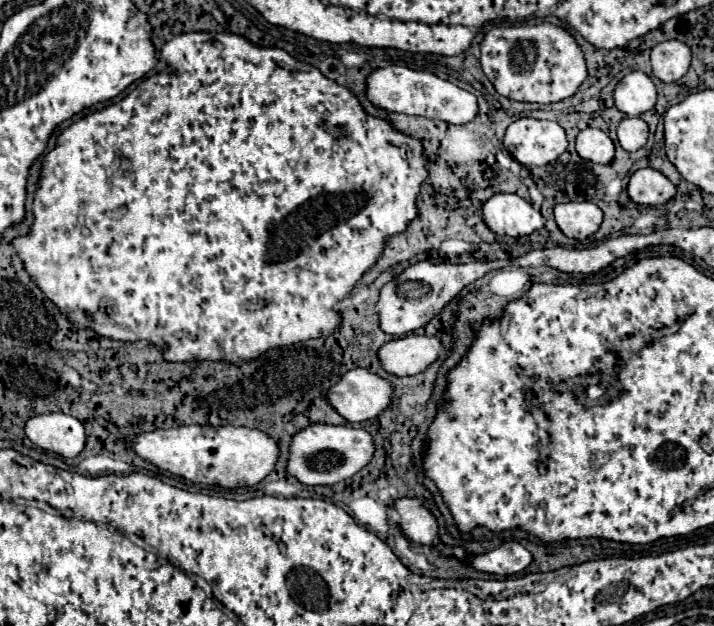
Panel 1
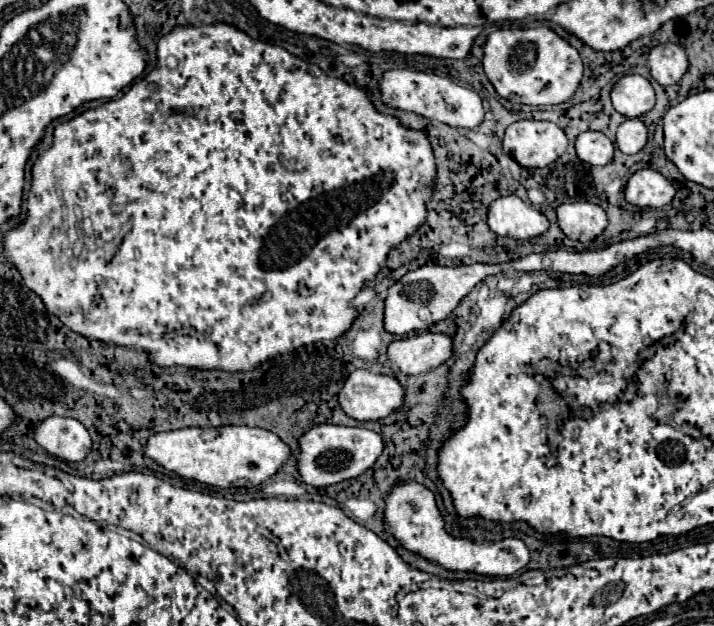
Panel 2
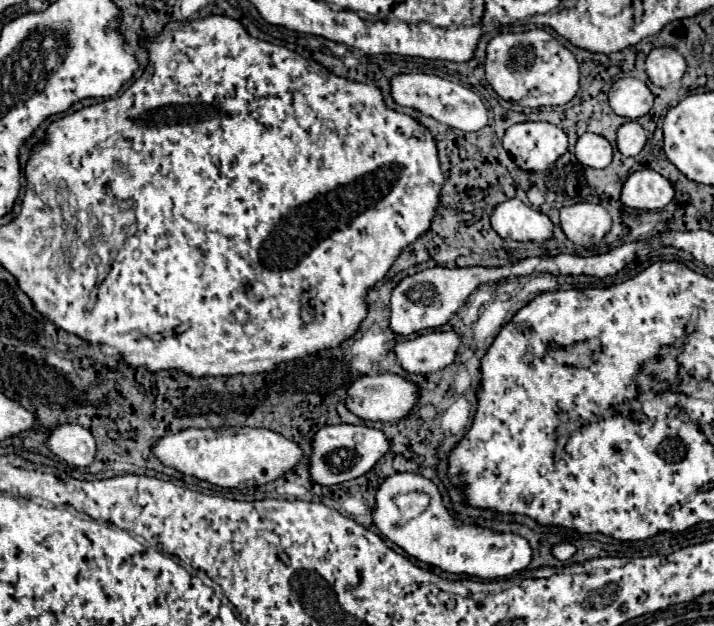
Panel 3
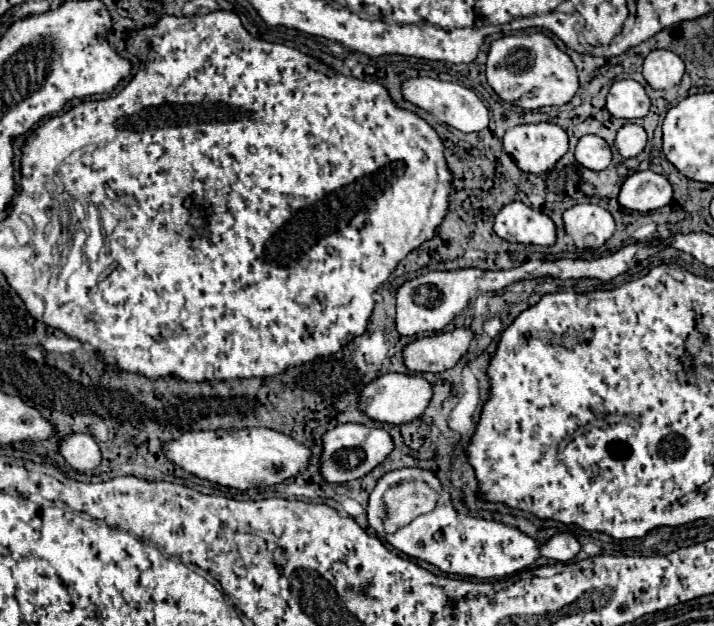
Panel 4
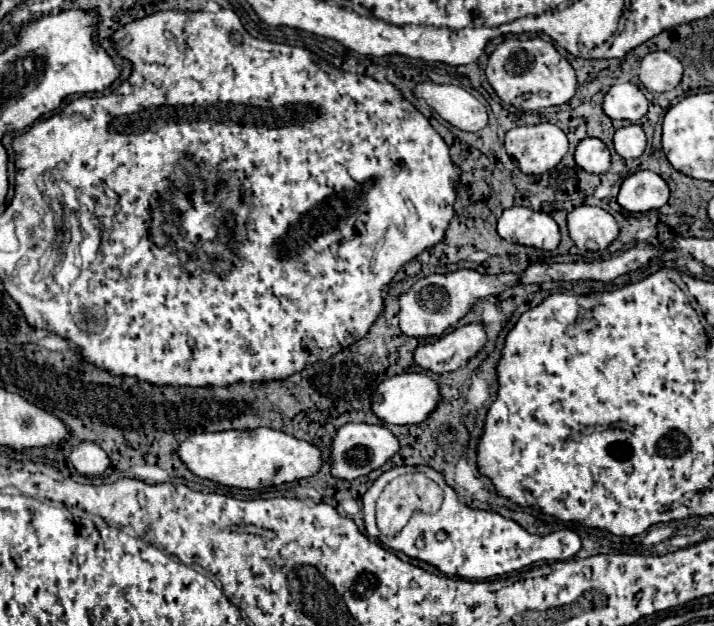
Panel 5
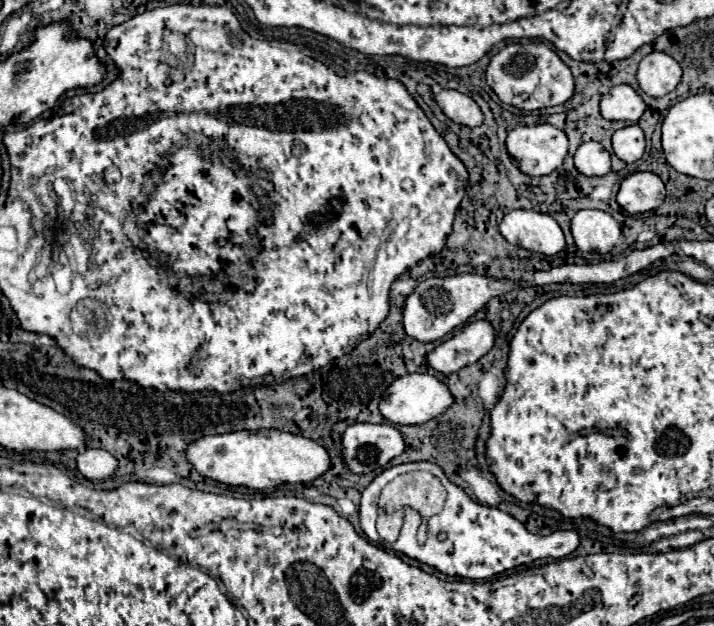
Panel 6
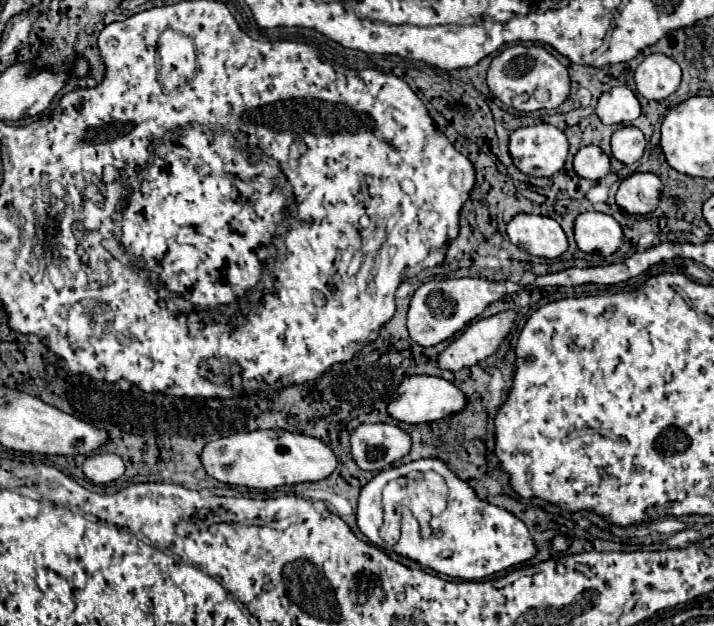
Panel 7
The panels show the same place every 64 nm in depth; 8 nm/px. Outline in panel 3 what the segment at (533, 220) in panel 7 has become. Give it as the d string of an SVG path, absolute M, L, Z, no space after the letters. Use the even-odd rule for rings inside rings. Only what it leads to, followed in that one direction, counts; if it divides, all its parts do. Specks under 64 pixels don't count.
M518 198L500 202L494 208L494 214L490 216L490 224L498 236L518 242L542 242L552 236L550 218Z

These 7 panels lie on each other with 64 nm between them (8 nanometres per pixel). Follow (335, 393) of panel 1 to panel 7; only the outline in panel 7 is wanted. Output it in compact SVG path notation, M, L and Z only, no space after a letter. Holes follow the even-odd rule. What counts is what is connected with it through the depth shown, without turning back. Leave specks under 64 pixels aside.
M408 376L400 382L400 396L396 400L388 402L388 414L406 424L420 424L420 422L434 422L444 416L450 416L452 412L458 412L464 408L466 396L448 380L436 378L436 376Z

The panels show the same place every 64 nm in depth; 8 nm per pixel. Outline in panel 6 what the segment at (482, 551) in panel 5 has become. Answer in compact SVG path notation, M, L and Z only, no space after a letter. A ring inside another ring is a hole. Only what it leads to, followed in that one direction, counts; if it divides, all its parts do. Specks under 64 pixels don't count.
M412 462L412 464L392 466L388 470L384 470L380 476L376 476L372 480L372 484L362 492L360 526L372 542L386 546L386 542L376 532L376 504L378 504L378 496L380 496L382 488L386 486L386 482L394 480L398 474L414 472L414 470L432 472L448 490L448 498L446 498L442 512L428 520L428 540L424 542L424 546L420 546L417 541L417 530L422 524L422 518L415 510L407 508L400 535L396 542L391 545L391 549L395 553L406 554L408 558L416 558L418 562L424 562L424 564L436 568L438 572L442 572L446 576L458 576L458 578L468 578L468 580L484 580L484 578L492 578L496 574L502 574L506 570L530 564L530 562L540 560L540 558L562 560L562 558L570 556L580 544L578 534L574 530L566 530L566 548L560 548L562 542L560 542L558 534L550 534L550 536L530 534L524 528L524 524L518 522L516 518L512 518L510 514L500 512L498 508L490 508L490 506L482 506L482 504L472 502L466 496L466 492L462 488L454 486L446 478L446 474L432 462Z

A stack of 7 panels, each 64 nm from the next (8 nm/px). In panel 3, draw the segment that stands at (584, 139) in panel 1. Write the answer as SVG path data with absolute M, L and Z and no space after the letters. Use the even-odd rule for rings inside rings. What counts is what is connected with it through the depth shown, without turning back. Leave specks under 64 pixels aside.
M582 134L576 142L576 158L590 168L606 168L612 162L612 146L600 134Z

